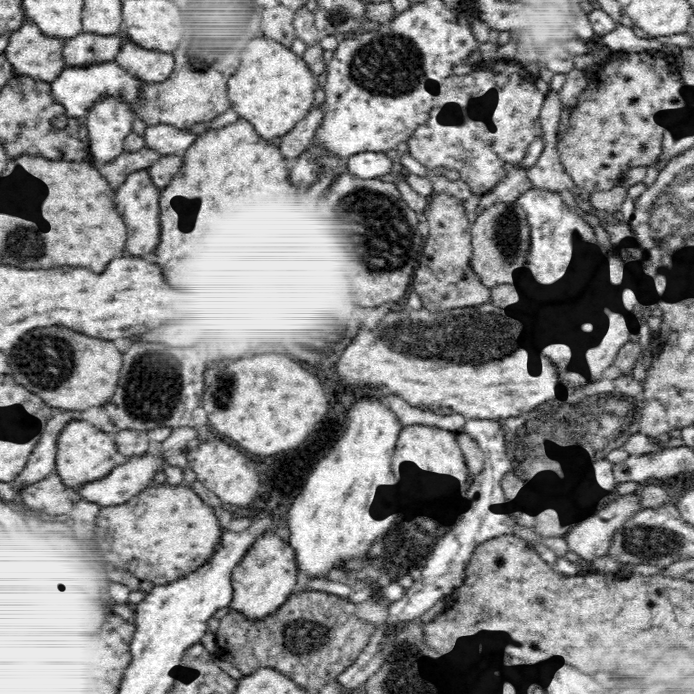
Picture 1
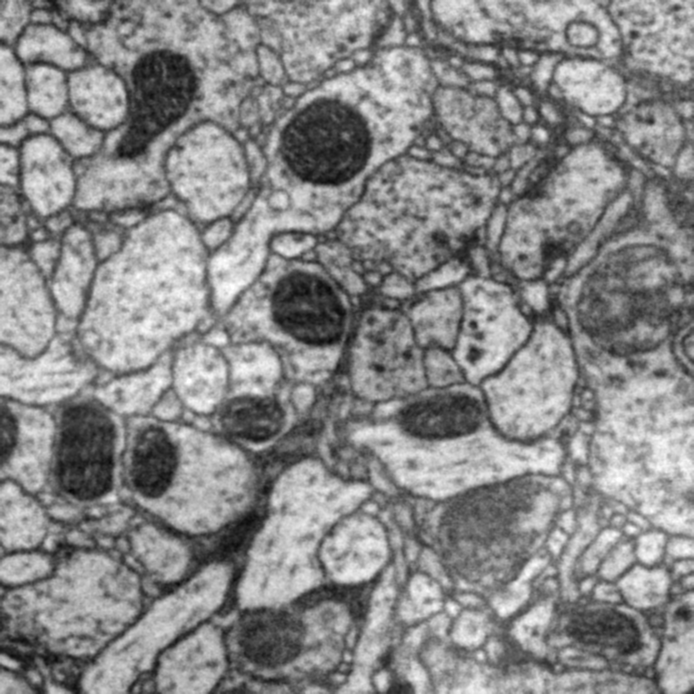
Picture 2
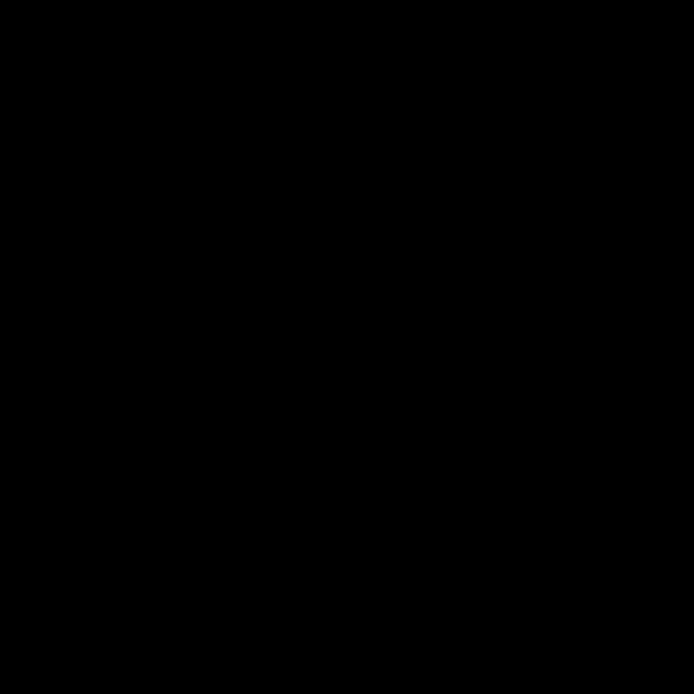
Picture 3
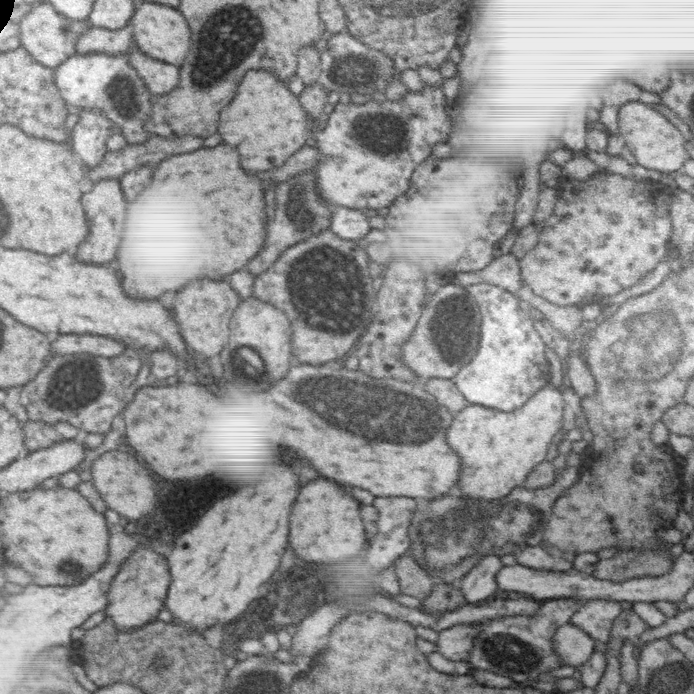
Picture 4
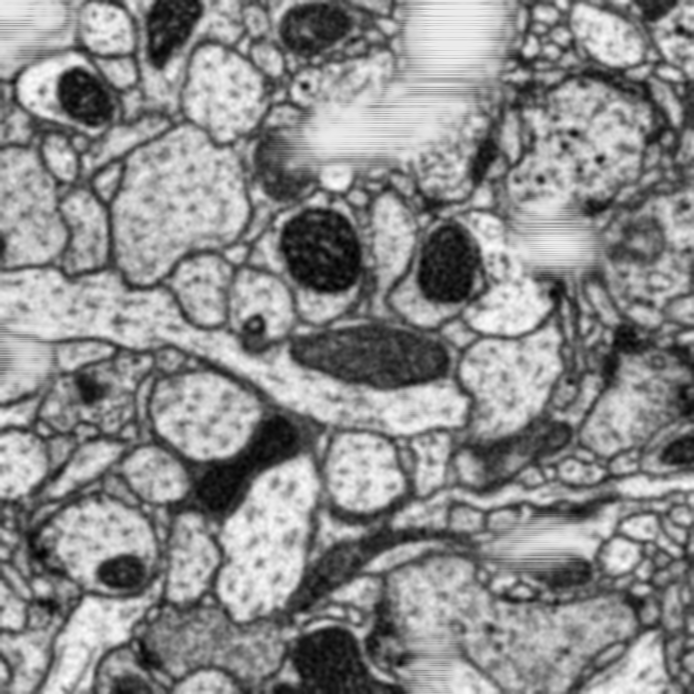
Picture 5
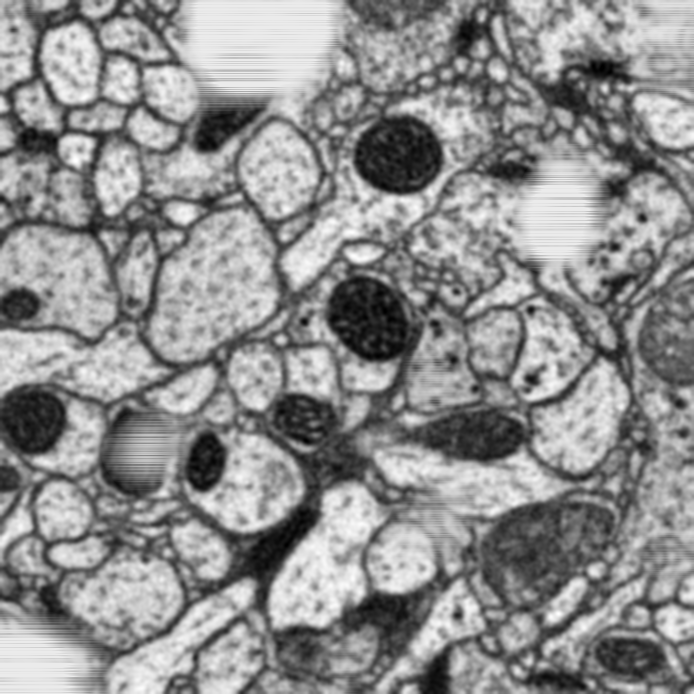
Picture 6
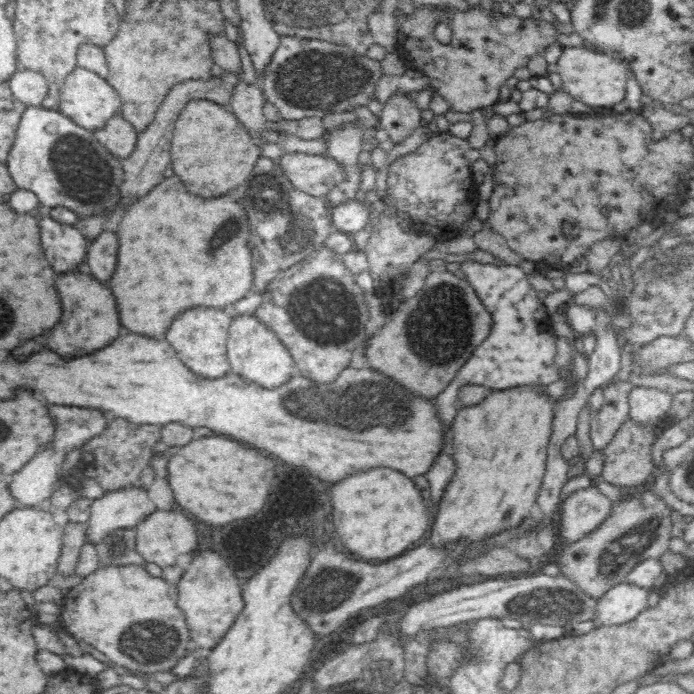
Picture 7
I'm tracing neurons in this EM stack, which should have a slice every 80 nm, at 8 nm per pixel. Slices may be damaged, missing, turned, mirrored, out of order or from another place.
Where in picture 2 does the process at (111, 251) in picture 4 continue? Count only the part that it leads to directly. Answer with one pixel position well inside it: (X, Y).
(70, 286)

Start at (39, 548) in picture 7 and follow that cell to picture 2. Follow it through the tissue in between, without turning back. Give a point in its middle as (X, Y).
(20, 523)

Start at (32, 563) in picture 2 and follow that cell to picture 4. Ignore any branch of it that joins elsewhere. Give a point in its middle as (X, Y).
(26, 475)

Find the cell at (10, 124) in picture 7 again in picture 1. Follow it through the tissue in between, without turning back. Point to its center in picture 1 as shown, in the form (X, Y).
(31, 53)

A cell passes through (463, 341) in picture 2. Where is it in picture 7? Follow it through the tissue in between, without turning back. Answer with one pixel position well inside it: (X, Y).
(521, 350)

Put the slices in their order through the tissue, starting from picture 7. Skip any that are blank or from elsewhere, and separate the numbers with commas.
7, 5, 4, 1, 6, 2

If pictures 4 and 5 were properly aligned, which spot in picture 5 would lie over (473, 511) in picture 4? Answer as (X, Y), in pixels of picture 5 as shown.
(503, 435)

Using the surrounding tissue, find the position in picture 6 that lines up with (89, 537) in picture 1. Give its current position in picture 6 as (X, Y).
(60, 601)

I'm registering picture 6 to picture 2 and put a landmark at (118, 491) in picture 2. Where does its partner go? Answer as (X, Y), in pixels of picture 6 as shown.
(164, 484)

